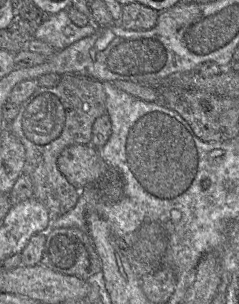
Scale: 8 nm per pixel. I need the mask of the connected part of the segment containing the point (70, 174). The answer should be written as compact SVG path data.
M91 144L66 147L59 155L58 168L68 182L79 190L84 187L97 189L106 203L116 203L124 196L122 173L107 163Z

